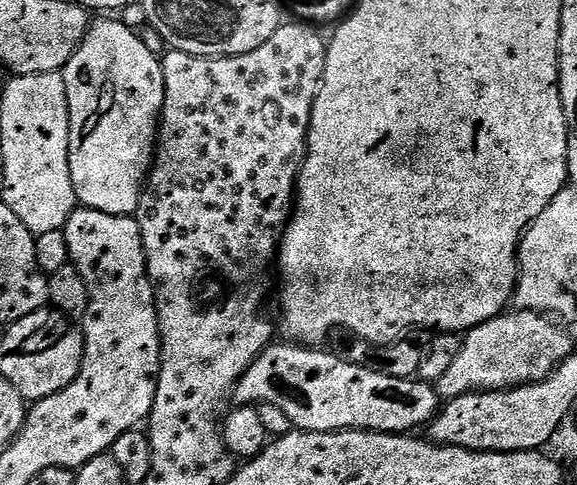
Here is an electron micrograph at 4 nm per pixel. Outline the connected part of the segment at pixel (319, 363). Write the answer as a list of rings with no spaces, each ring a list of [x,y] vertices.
[[[274,342],[243,373],[233,388],[232,398],[241,405],[275,405],[291,417],[294,428],[299,431],[383,431],[386,433],[413,433],[416,427],[424,428],[433,422],[439,410],[439,396],[436,386],[420,378],[400,379],[387,377],[387,373],[375,373],[363,365],[351,365],[329,349],[310,349],[292,342]]]

